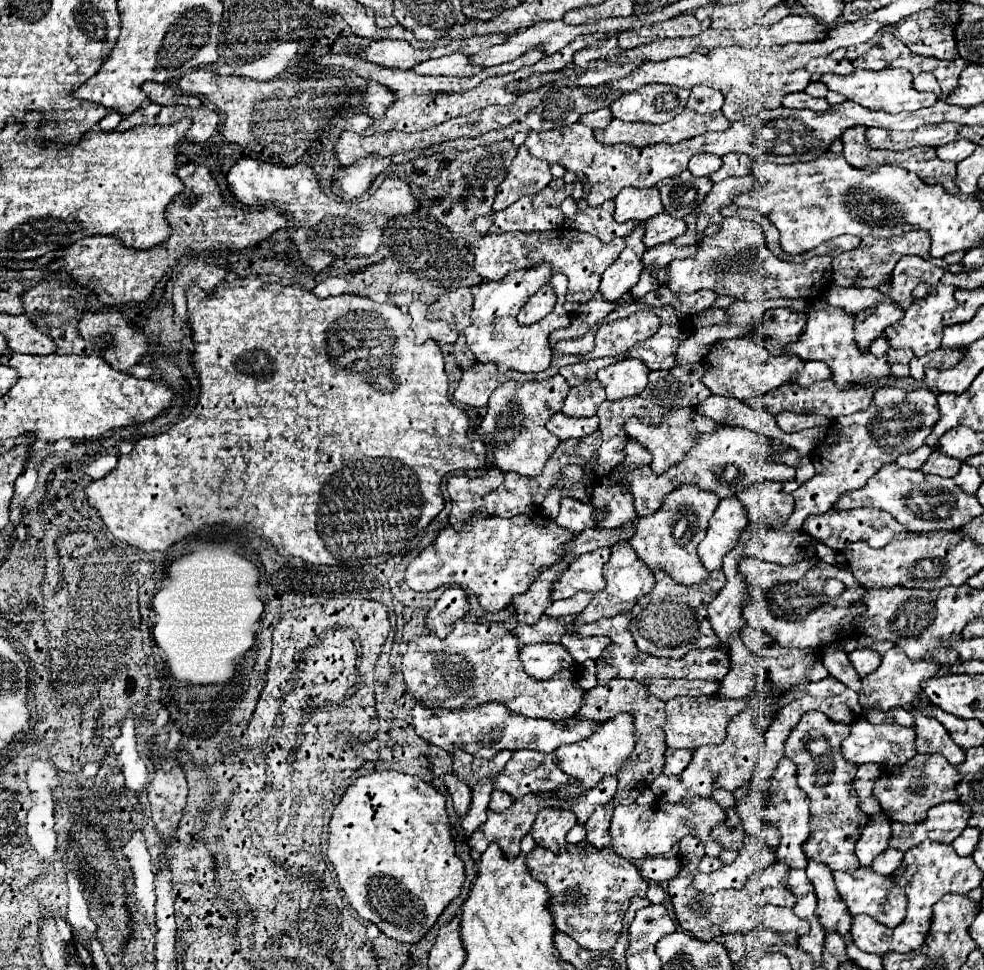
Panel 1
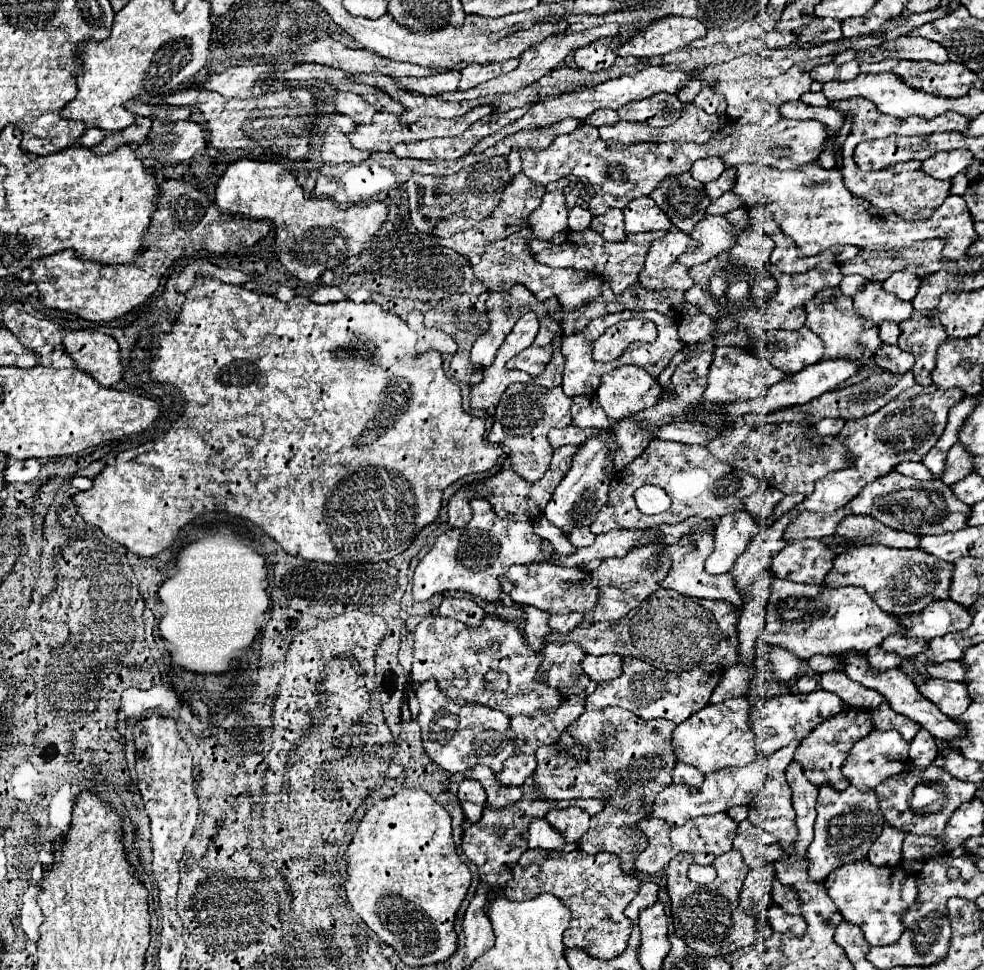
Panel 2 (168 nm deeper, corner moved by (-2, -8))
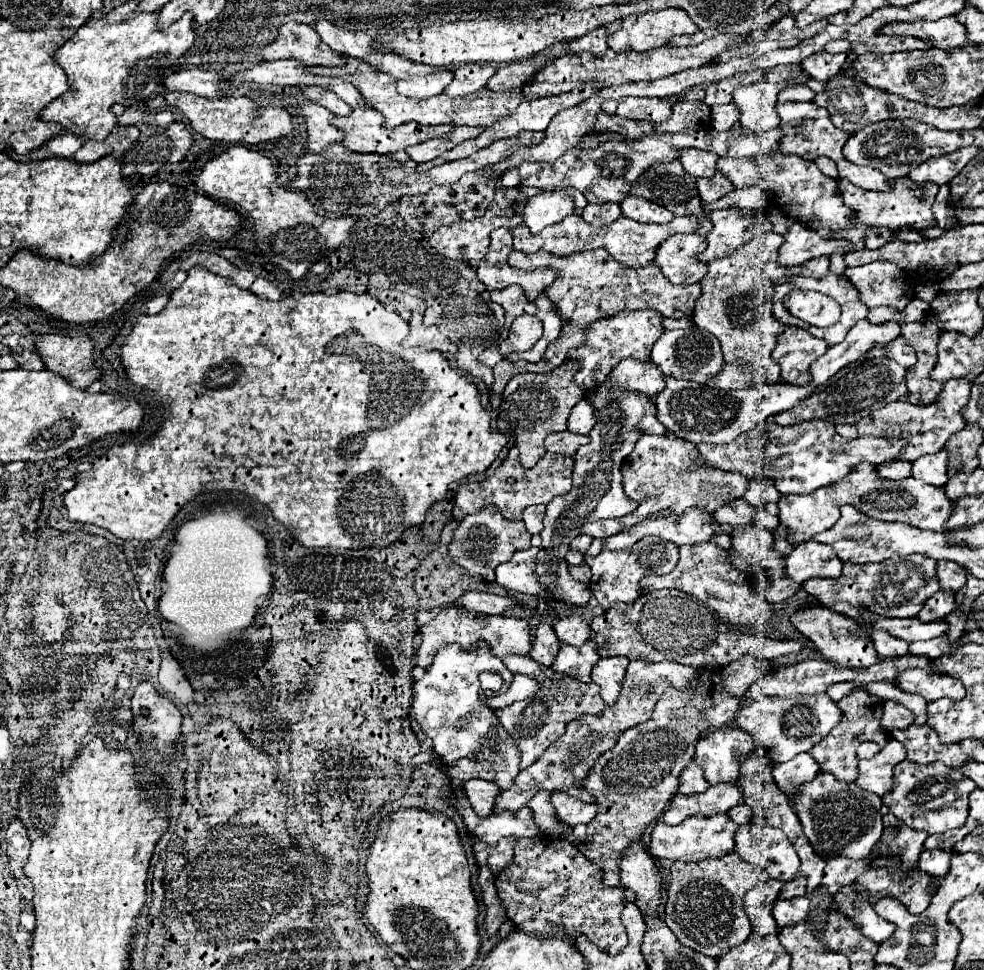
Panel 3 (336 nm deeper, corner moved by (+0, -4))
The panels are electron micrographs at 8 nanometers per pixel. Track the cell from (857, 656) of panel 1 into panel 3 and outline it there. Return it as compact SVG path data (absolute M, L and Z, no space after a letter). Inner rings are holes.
M883 630L873 632L871 640L873 640L873 646L875 646L875 650L877 650L877 654L881 658L895 658L895 656L905 656L907 654L907 646L909 644L905 640L889 636Z

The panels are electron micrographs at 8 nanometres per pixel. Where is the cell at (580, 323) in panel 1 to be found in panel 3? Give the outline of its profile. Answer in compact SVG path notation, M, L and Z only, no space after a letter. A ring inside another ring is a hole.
M597 248L597 250L591 250L591 252L581 252L581 254L571 254L567 258L559 258L559 256L553 256L549 252L543 252L543 250L535 252L535 254L523 254L523 252L513 250L509 254L509 266L523 268L523 270L525 268L539 268L539 266L559 268L557 280L545 290L545 294L557 306L557 310L561 314L563 330L561 330L559 338L549 344L545 356L537 364L531 364L531 362L525 362L525 360L511 362L511 360L505 360L507 354L529 350L543 334L543 324L539 322L539 318L535 318L531 314L517 316L515 322L511 324L509 336L499 346L499 352L501 352L503 360L499 360L495 364L495 368L493 368L495 382L493 382L491 390L497 396L503 394L505 384L515 374L521 374L521 372L547 374L547 372L553 372L553 368L561 366L565 362L565 358L567 358L567 350L573 348L573 346L581 346L583 330L585 330L585 326L591 320L607 318L607 316L617 314L621 310L645 310L645 308L657 310L657 312L661 312L663 316L669 316L669 318L683 318L683 316L691 316L693 314L695 300L701 294L701 286L699 284L691 284L691 286L675 286L675 284L671 284L653 262L643 266L643 268L619 266L619 262L615 262L607 254L607 250L603 250L603 248Z

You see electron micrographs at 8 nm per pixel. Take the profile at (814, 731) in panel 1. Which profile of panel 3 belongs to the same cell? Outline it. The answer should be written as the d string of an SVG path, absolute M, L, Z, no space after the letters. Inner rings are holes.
M857 688L853 694L845 696L837 706L841 709L842 718L839 726L835 726L817 746L813 746L813 750L809 750L809 754L817 760L817 764L821 766L821 772L829 772L833 774L837 780L845 780L845 782L853 782L857 778L857 746L865 740L877 742L879 746L885 744L887 732L881 728L879 720L881 720L881 706L883 700L867 694L863 688Z

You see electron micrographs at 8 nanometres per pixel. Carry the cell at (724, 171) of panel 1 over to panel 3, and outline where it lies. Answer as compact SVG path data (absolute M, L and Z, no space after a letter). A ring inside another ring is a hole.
M715 172L711 178L699 178L697 190L699 190L699 196L705 204L705 202L713 202L713 200L729 194L733 190L733 184L729 182L729 178L725 174Z

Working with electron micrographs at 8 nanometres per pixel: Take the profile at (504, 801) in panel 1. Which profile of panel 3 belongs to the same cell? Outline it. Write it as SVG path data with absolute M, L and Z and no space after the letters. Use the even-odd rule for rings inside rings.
M495 726L489 732L487 748L479 754L479 758L457 760L449 768L449 776L463 782L471 778L483 778L495 782L501 790L509 790L515 776L519 774L519 760L521 752L517 750L513 738L501 726Z

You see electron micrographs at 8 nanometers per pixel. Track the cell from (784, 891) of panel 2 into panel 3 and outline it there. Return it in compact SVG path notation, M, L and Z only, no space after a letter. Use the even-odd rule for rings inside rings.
M797 876L793 878L793 882L785 882L779 898L795 898L795 896L803 896L805 894L805 878Z

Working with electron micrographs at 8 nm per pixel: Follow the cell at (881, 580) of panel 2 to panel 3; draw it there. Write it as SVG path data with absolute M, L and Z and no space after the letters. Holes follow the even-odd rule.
M911 554L909 558L901 558L899 562L843 562L843 572L839 578L809 578L803 588L807 594L817 598L823 606L845 614L853 620L859 620L859 606L877 612L887 618L911 618L917 616L923 608L925 600L939 590L939 582L935 576L937 562L923 554ZM921 578L925 586L921 586Z

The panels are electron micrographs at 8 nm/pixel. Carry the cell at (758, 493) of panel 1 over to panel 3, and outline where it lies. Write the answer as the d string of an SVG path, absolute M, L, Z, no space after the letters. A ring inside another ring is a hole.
M759 476L759 478L751 478L749 480L749 488L743 496L745 502L749 502L751 506L765 506L769 502L779 502L781 494L777 492L777 488L773 486L773 480L771 478L765 478L765 476Z

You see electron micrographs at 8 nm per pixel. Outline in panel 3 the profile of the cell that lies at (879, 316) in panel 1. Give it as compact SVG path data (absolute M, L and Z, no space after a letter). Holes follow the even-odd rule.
M871 262L845 270L847 280L861 292L867 308L891 306L903 310L915 296L913 282L893 262Z

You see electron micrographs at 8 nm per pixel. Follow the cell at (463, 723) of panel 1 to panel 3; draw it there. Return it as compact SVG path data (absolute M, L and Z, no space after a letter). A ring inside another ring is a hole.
M485 642L473 652L465 652L457 644L447 644L437 652L425 676L413 684L411 712L421 730L433 740L433 752L443 760L445 768L453 766L459 758L477 758L477 752L487 746L491 726L499 724L497 714L481 700L477 678L483 670L501 668L497 664L503 666L503 662L489 652Z

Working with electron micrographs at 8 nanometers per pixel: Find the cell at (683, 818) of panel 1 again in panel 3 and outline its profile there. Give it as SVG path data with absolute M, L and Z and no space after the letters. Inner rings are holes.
M715 814L707 817L689 817L679 825L667 826L661 820L651 830L651 842L649 842L649 854L657 860L683 860L683 862L699 862L703 858L715 858L725 856L735 848L733 834L739 826L727 816L727 814ZM681 832L681 834L679 834ZM705 850L705 856L703 856Z

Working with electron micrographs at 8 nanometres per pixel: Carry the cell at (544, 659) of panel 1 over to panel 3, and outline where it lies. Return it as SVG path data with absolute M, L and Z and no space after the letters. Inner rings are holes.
M593 640L585 642L585 646L579 646L579 648L561 644L559 654L551 668L555 674L565 674L565 676L577 678L581 682L589 682L591 668L595 666L597 660L599 660L599 654L597 654L597 646Z

